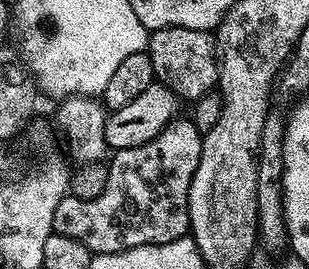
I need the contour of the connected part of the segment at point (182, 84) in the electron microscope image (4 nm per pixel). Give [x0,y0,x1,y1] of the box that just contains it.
[147,27,219,101]

